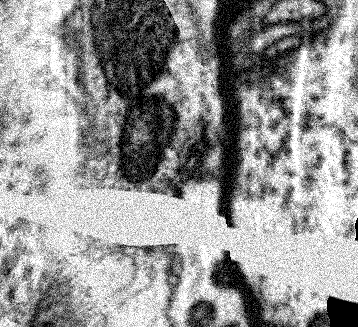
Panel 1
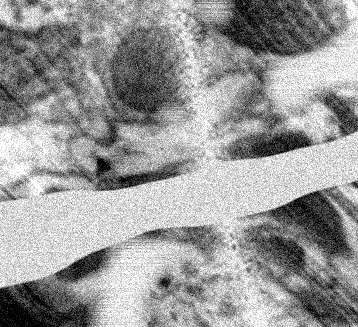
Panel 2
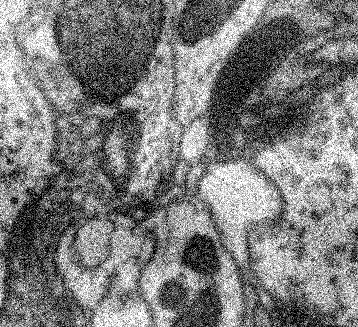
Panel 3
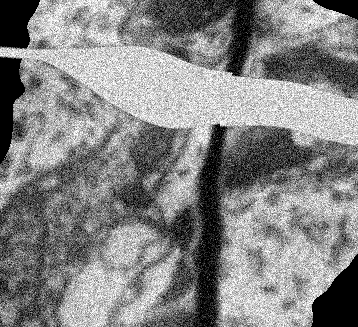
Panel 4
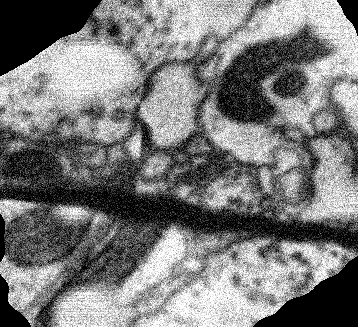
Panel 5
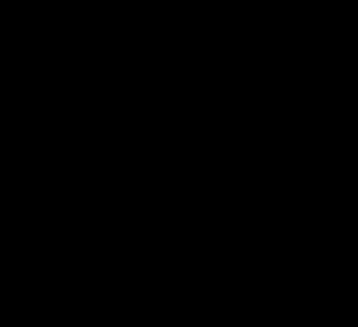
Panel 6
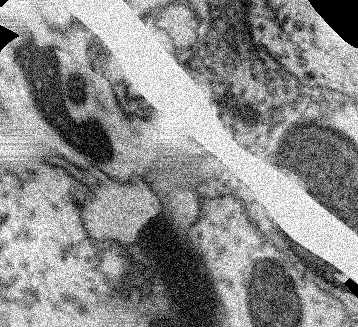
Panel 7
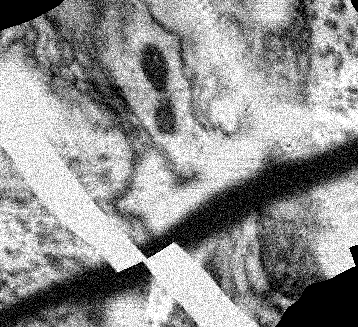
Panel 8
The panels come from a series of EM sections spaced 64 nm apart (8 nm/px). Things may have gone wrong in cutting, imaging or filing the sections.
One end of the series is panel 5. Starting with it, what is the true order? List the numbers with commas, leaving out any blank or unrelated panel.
5, 7, 3, 1, 8, 2, 4

